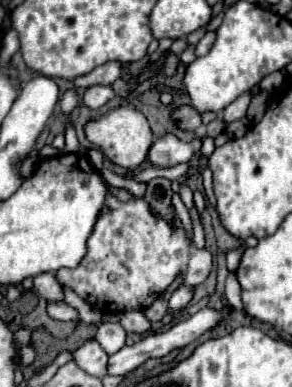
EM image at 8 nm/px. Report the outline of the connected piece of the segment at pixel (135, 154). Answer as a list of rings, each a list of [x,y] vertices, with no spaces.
[[[129,105],[111,109],[111,111],[95,117],[95,119],[89,119],[85,123],[85,137],[95,147],[99,147],[111,163],[125,167],[125,169],[139,167],[147,159],[147,153],[149,153],[149,147],[151,147],[151,141],[153,141],[153,133],[149,129],[145,115],[141,111],[129,107]]]

